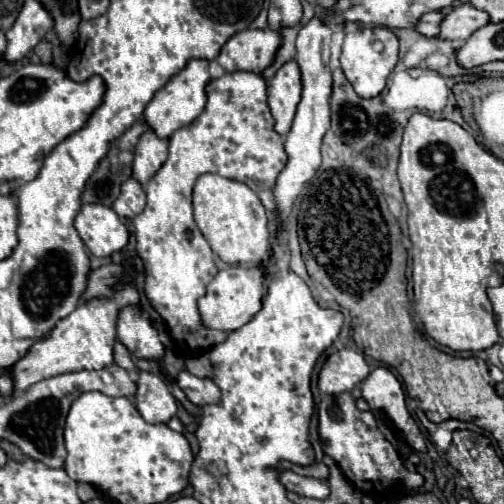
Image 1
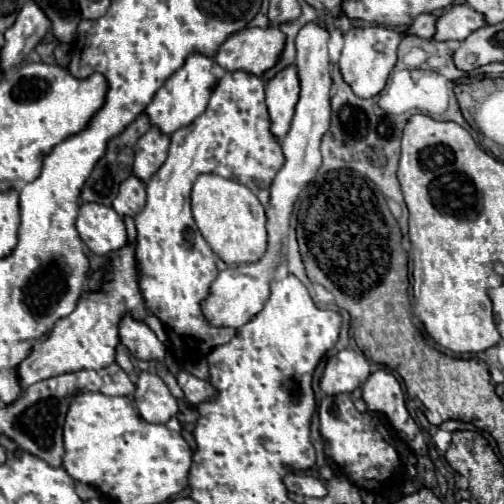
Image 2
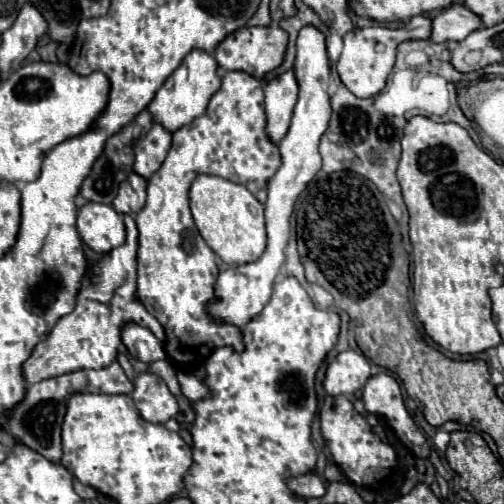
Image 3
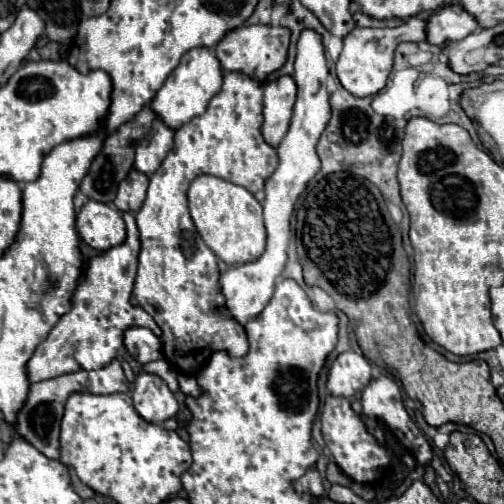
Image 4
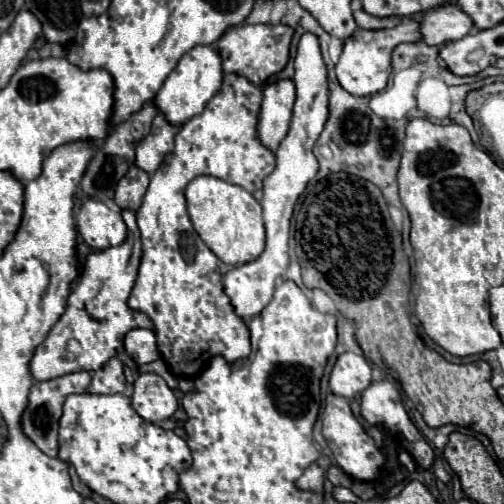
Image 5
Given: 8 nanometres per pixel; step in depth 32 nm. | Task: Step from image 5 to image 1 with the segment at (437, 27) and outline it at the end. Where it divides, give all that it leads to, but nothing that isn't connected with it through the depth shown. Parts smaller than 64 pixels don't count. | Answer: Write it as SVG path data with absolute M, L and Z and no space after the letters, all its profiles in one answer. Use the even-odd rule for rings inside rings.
M472 4L454 6L442 20L438 38L440 40L466 40L478 28L488 24L488 14L476 10Z

